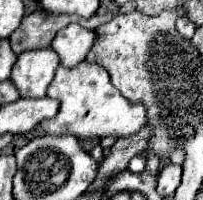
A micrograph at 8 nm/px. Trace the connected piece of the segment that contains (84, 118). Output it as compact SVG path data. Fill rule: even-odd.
M79 63L73 69L57 67L55 79L47 89L47 97L59 101L59 113L53 119L39 123L39 131L45 135L73 135L79 139L103 139L103 137L129 137L147 125L147 111L143 103L129 103L111 83L109 73L97 63Z

